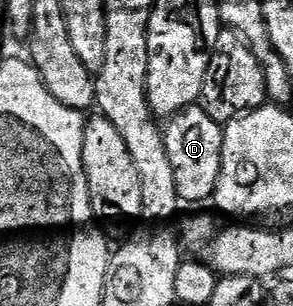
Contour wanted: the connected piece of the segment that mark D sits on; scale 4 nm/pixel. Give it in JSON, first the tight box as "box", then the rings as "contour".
{"box":[163,106,224,205],"contour":[[[199,106],[184,108],[178,114],[174,114],[163,125],[164,141],[166,142],[166,154],[170,154],[170,166],[174,166],[174,186],[178,186],[178,194],[185,205],[196,204],[199,200],[212,200],[216,194],[218,178],[222,170],[222,142],[224,141],[224,129],[206,110]]]}

